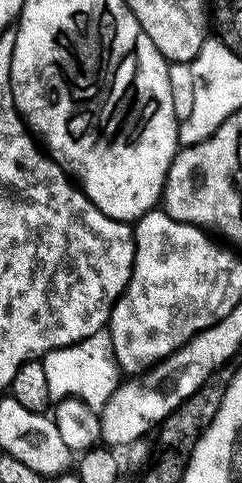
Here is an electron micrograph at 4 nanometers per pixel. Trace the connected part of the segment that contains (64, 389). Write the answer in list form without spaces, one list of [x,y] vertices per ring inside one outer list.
[[[104,334],[90,336],[67,348],[53,348],[41,357],[44,374],[48,377],[48,390],[55,401],[66,397],[83,400],[92,409],[101,409],[120,383],[120,369],[113,351],[109,348],[109,337]]]

